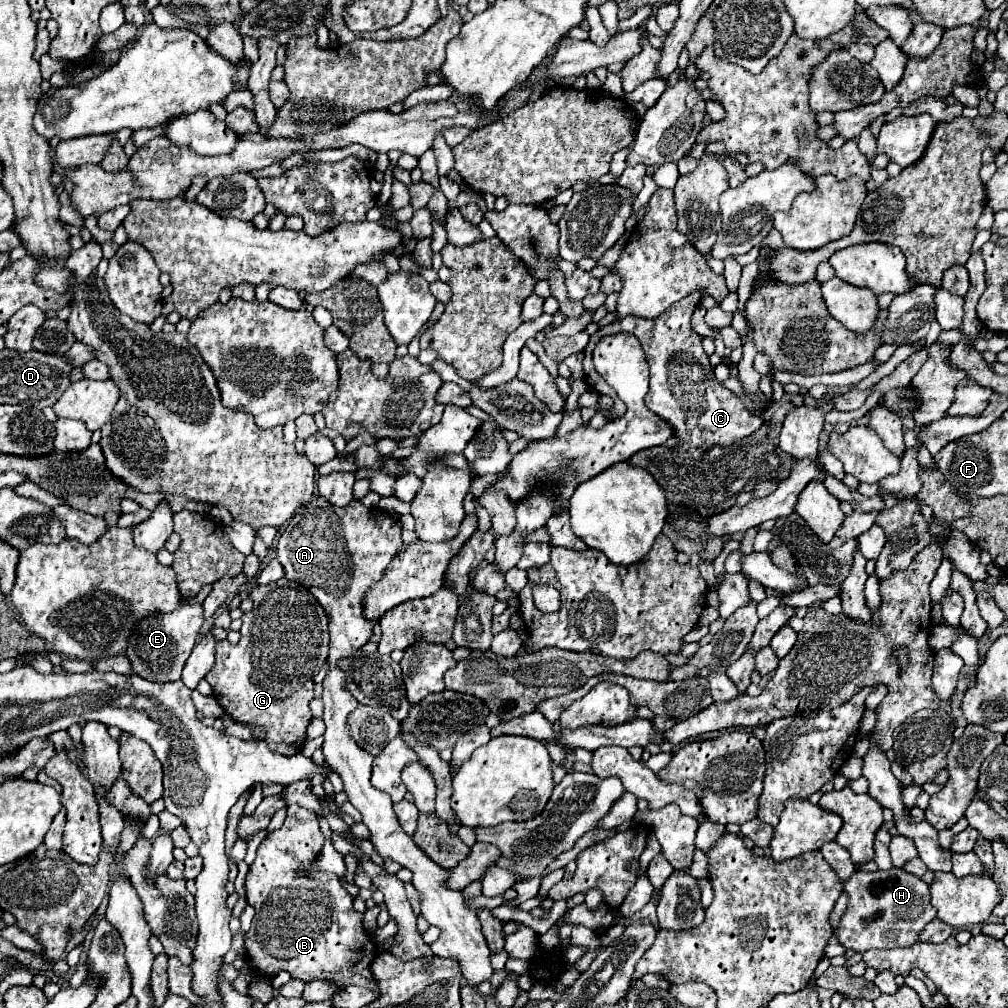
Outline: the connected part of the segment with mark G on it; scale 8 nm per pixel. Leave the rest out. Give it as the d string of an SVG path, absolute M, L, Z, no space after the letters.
M285 577L279 579L279 581L275 581L275 583L255 587L249 597L253 599L253 609L241 617L243 627L241 627L241 631L239 631L239 633L241 633L239 643L237 643L237 645L231 645L231 643L219 641L219 643L215 645L215 667L207 673L205 679L207 679L209 685L213 687L213 693L215 693L217 701L221 703L221 707L225 709L225 713L229 713L237 723L243 723L243 725L247 725L247 727L255 727L255 725L265 727L265 743L271 747L271 751L279 751L279 755L291 757L291 755L295 755L295 753L301 751L301 747L303 747L303 743L305 743L307 725L309 725L309 721L311 721L311 717L313 717L313 715L311 715L311 709L309 709L309 703L311 703L311 699L313 699L313 677L315 677L315 675L319 673L319 669L323 667L323 663L325 663L325 659L327 659L327 647L329 647L327 615L325 615L323 607L319 605L319 601L317 601L305 587L301 587L299 583L289 581L289 579L285 579Z

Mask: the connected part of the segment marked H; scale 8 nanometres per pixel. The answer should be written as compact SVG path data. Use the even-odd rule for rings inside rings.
M855 871L851 879L843 881L843 891L849 895L849 903L833 935L845 949L853 949L855 953L909 947L919 941L923 927L937 915L935 907L929 903L927 883L909 873Z

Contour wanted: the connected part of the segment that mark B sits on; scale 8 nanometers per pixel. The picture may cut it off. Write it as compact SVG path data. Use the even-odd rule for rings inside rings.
M292 804L287 807L287 815L283 827L277 829L277 831L271 831L263 843L259 845L257 849L257 859L253 861L253 865L249 867L249 873L245 877L245 893L247 893L247 903L255 909L255 917L253 917L253 923L251 923L251 929L245 933L245 949L247 949L247 957L249 957L249 963L253 969L261 971L259 975L261 977L275 977L279 971L287 971L291 973L293 979L301 979L303 983L311 983L311 981L317 981L317 979L323 979L323 981L331 981L339 987L345 987L345 985L361 985L361 987L367 987L367 989L373 989L375 995L379 997L379 985L375 983L375 977L373 977L373 971L371 971L371 963L373 959L377 957L377 944L371 935L363 929L363 915L357 913L353 909L353 897L343 889L341 881L335 877L335 874L325 871L319 871L319 869L313 869L313 861L317 859L322 846L324 845L325 838L320 831L319 819L313 811L309 809L303 809L297 804Z

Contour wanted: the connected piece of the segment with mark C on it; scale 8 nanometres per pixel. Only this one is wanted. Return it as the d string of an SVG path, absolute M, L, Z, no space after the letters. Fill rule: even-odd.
M695 291L689 297L681 299L679 303L671 305L657 319L625 317L621 321L615 321L613 325L601 327L595 335L591 335L591 341L583 351L585 353L583 369L587 385L597 393L607 395L611 389L607 381L595 371L591 361L595 343L605 335L617 333L631 333L641 341L651 371L645 407L673 427L675 437L679 439L679 445L675 445L675 449L679 451L679 455L687 455L687 459L703 459L703 451L709 451L711 447L729 447L731 443L745 439L747 435L753 435L763 425L761 415L751 415L745 409L743 401L715 379L713 369L709 365L709 357L703 353L701 337L691 329L691 315L699 301L701 293Z

